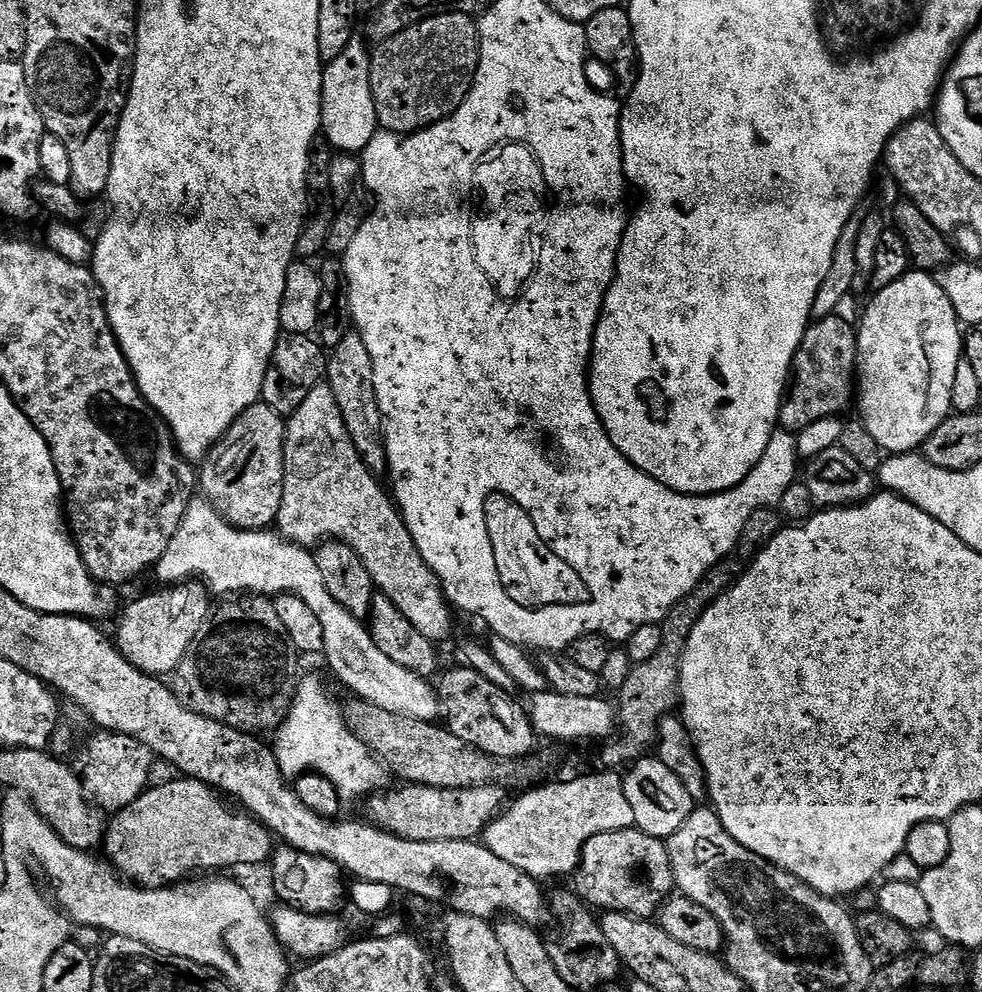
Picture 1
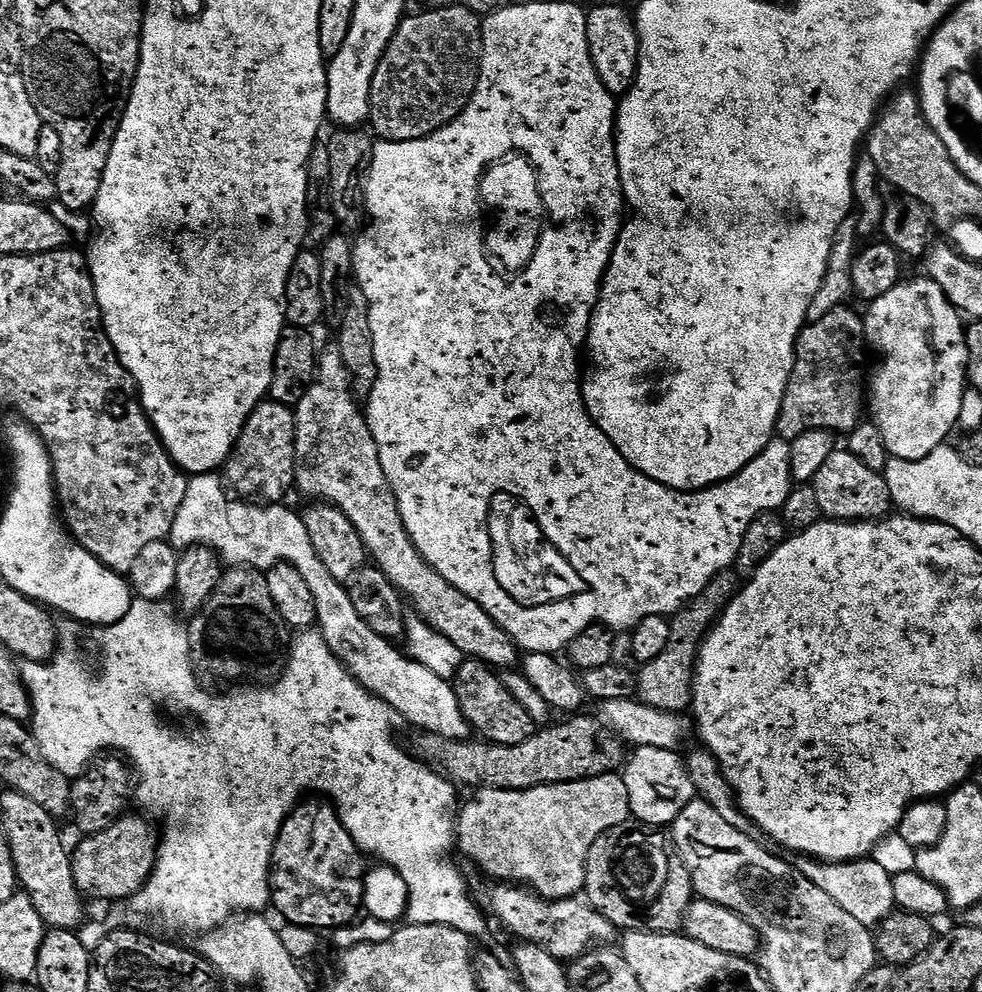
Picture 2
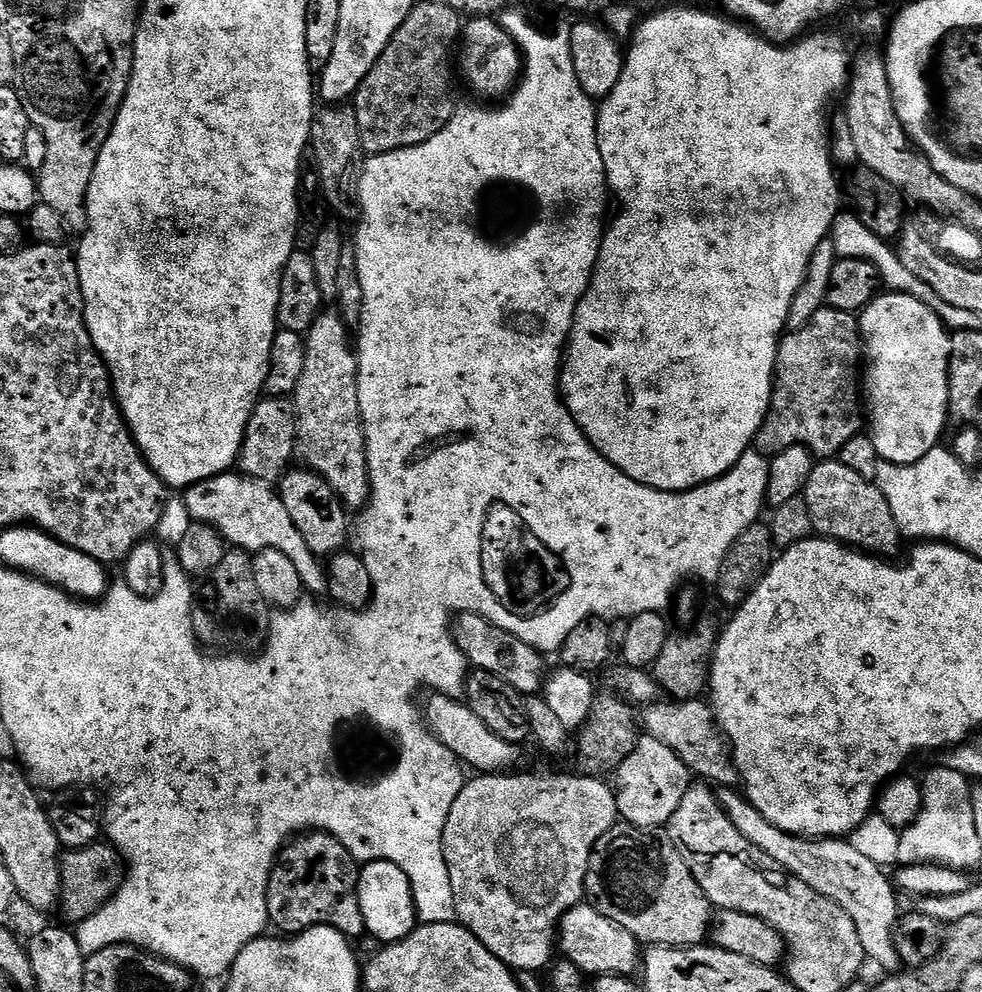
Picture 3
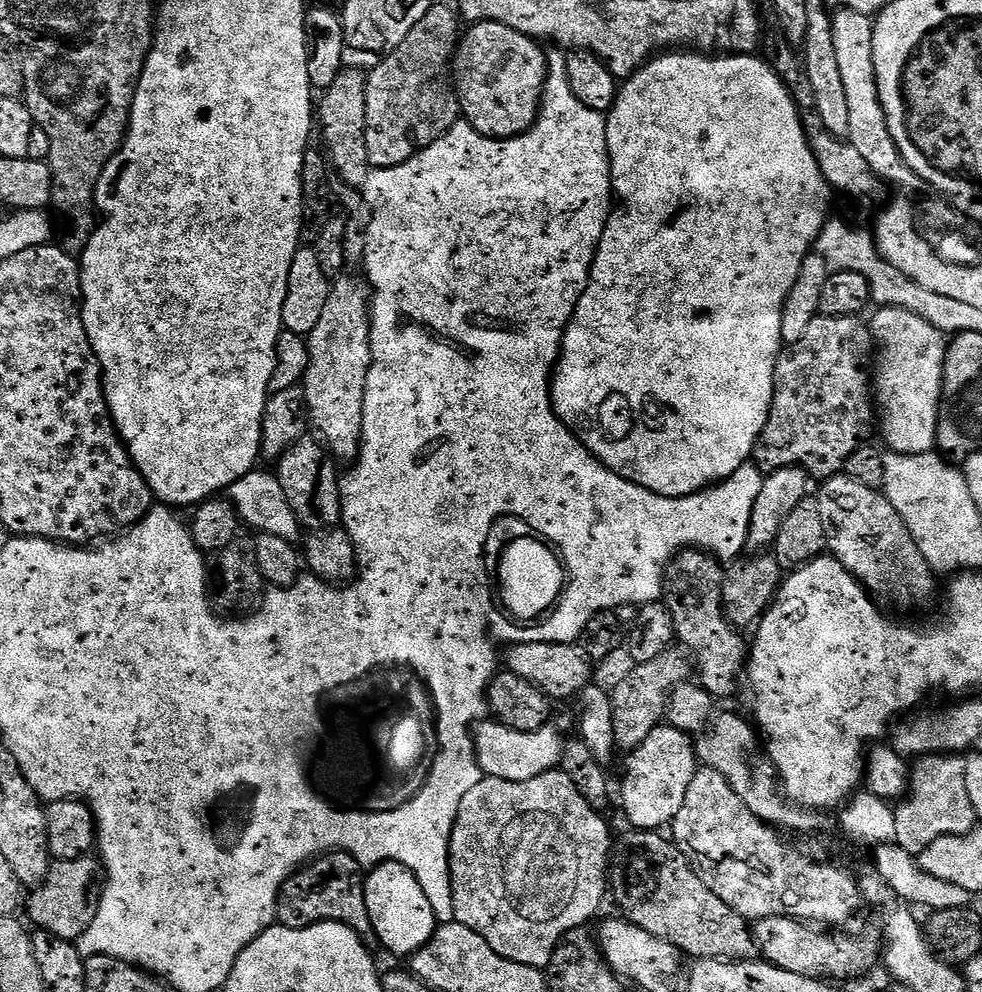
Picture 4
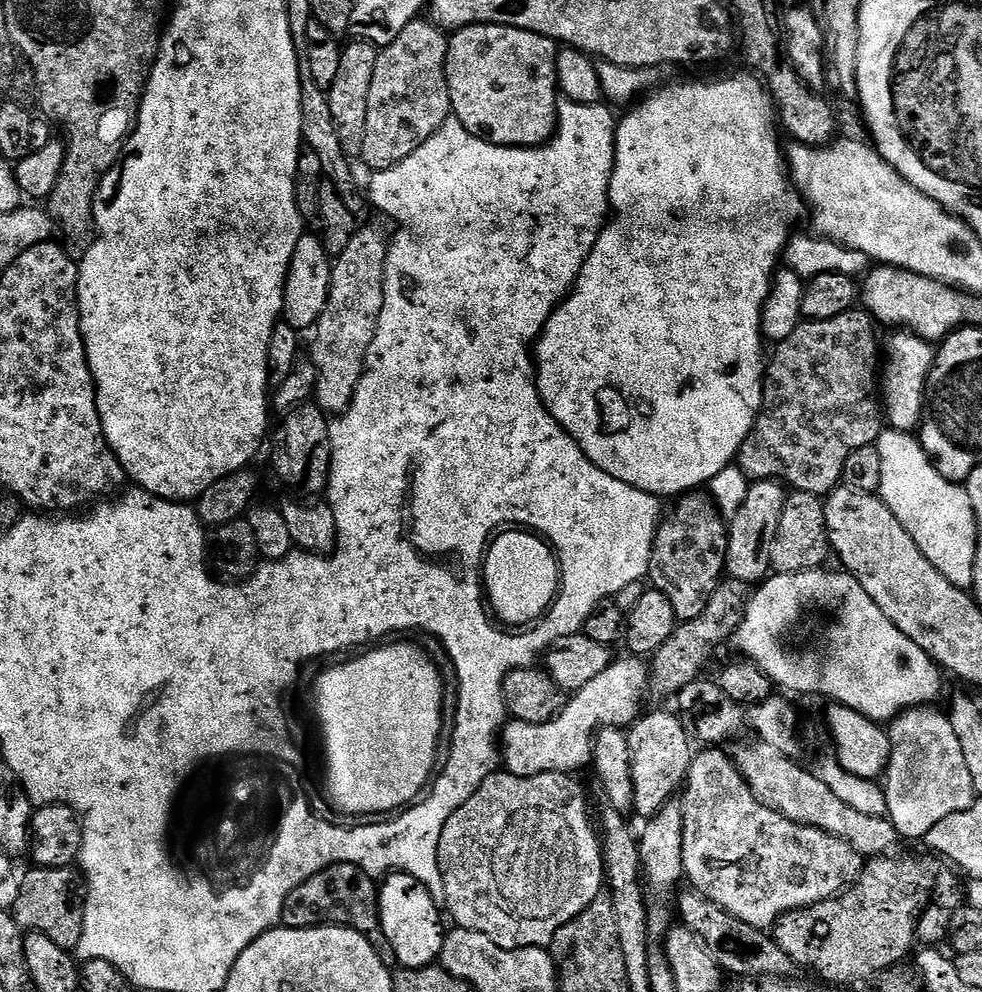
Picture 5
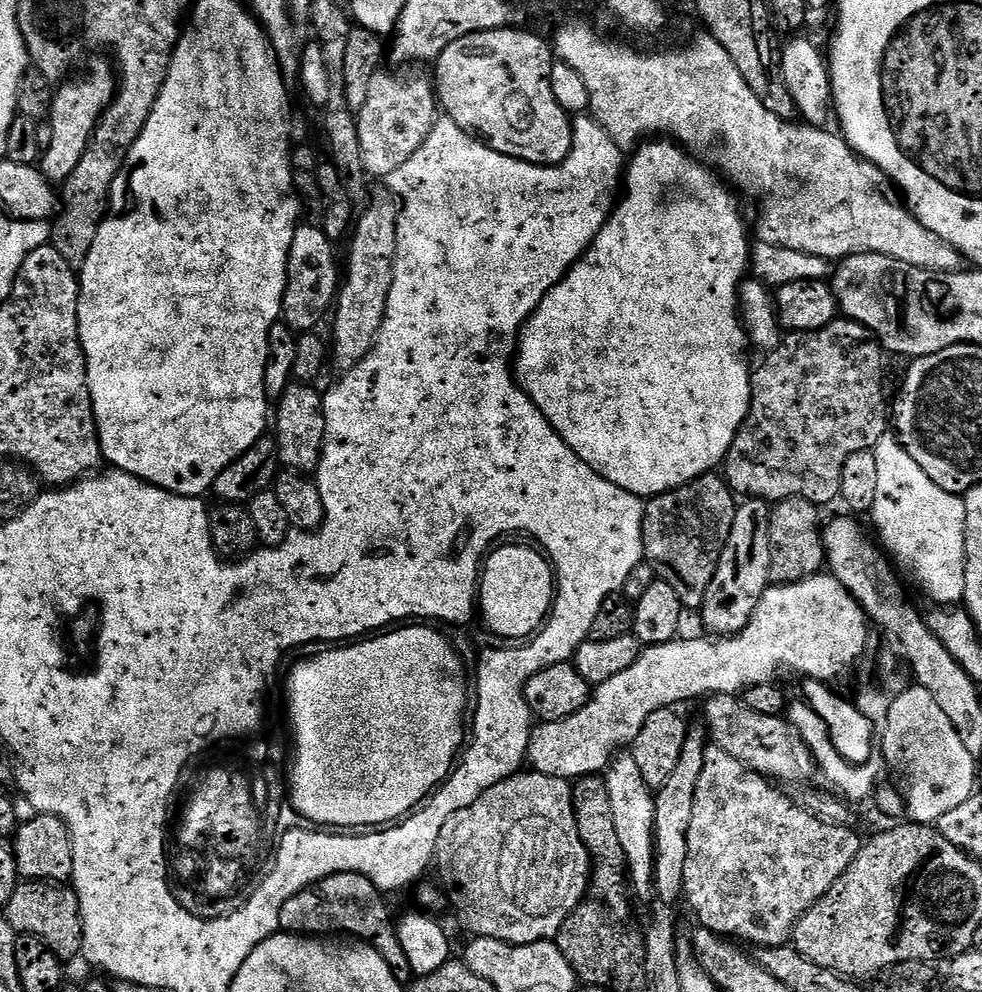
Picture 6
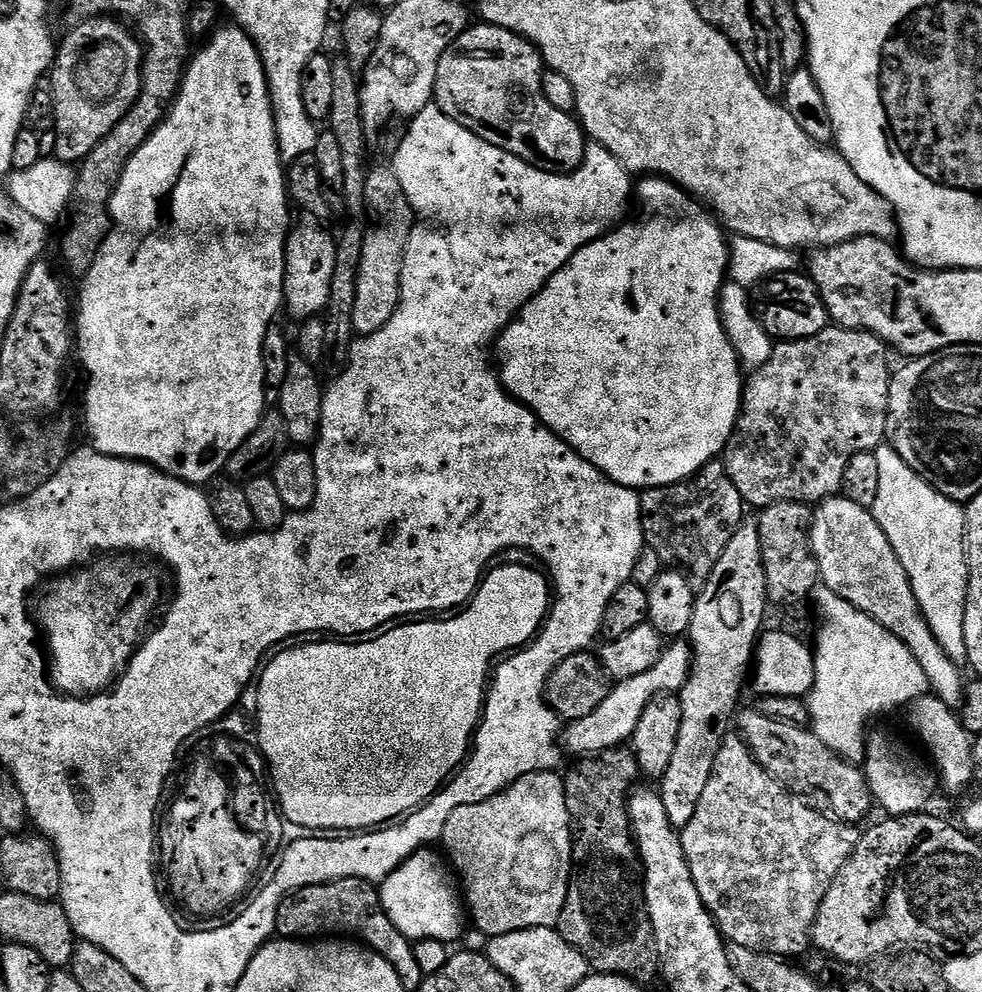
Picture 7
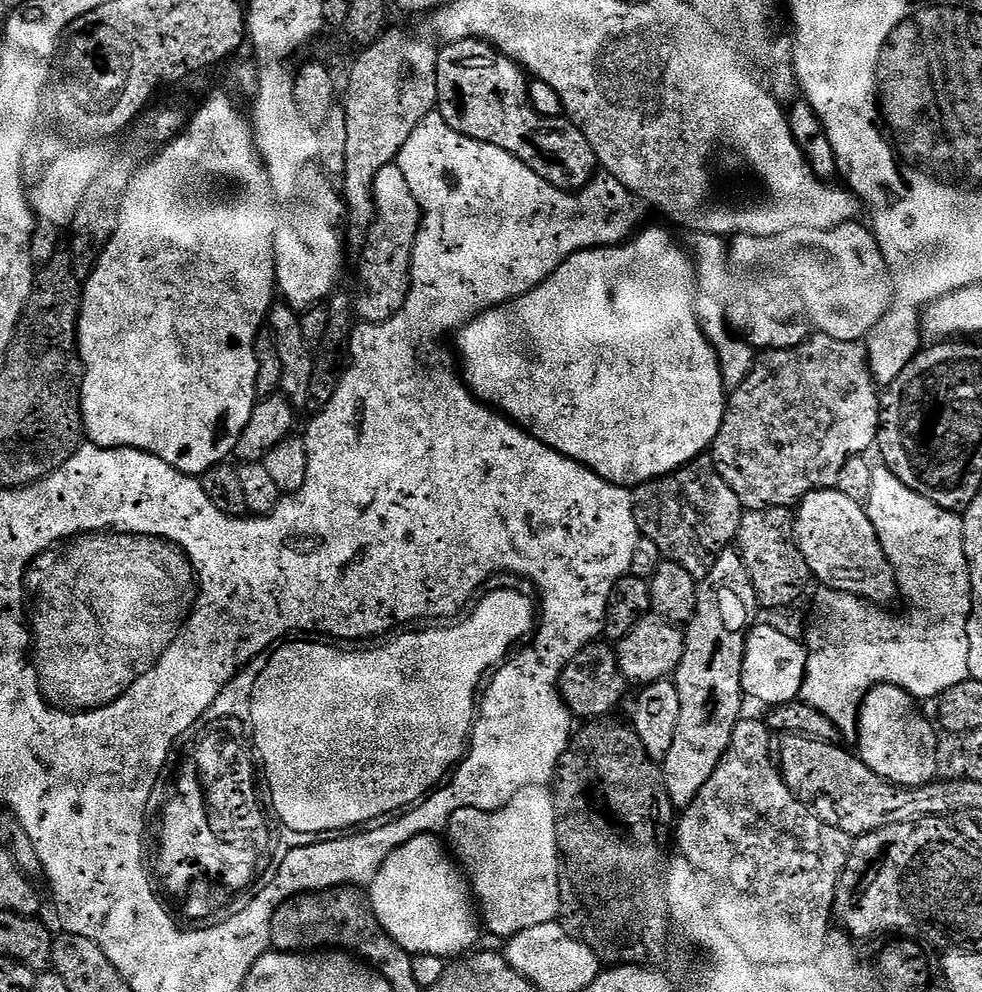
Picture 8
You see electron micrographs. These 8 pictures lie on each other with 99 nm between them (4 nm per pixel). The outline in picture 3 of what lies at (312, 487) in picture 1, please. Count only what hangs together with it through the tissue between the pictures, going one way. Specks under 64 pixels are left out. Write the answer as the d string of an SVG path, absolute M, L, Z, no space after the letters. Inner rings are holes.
M325 311L317 320L312 323L312 329L307 332L306 339L308 341L308 349L306 350L306 370L302 370L302 382L298 382L294 393L294 407L296 409L296 446L298 456L311 471L317 472L324 481L336 491L336 495L344 501L345 505L352 510L360 510L369 503L372 495L372 483L368 477L368 451L366 450L366 438L364 437L364 419L362 418L362 410L360 409L358 382L360 381L360 361L358 359L357 349L354 347L354 336L350 333L349 325L346 323L343 315L339 311ZM466 612L459 617L458 627L455 629L460 648L464 651L471 667L481 672L489 672L514 686L514 690L520 692L520 695L527 698L535 696L545 687L546 672L544 676L544 656L545 653L539 648L530 646L527 640L518 638L513 632L502 630L495 622L482 618L477 612Z

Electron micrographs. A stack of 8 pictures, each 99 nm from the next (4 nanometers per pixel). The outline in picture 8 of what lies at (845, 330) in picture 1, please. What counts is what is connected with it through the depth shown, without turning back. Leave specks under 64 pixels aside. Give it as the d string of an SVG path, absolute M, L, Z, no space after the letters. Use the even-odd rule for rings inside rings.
M816 334L793 348L761 351L746 382L727 397L722 426L710 449L712 461L745 510L792 508L812 492L835 489L842 465L875 445L881 399L868 365L867 343Z

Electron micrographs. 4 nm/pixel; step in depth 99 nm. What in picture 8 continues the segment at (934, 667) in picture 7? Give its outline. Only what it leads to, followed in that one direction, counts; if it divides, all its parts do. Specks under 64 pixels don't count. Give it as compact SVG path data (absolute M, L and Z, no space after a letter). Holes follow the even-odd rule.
M835 490L827 492L812 492L800 501L794 512L796 518L796 541L802 550L802 558L810 566L813 577L825 588L833 588L846 594L861 596L871 604L881 606L891 605L892 599L897 599L896 575L890 566L888 556L882 550L882 542L870 522L865 505L846 498L846 494Z

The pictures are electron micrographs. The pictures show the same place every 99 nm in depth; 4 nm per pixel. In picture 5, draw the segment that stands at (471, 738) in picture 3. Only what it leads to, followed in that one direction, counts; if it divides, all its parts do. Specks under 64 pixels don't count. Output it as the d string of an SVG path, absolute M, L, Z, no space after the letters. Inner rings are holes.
M627 658L628 660L613 659L612 664L606 670L602 670L602 674L598 674L598 678L594 678L594 682L589 682L587 686L582 686L580 692L575 693L561 708L560 713L555 716L550 722L545 724L531 724L530 722L522 722L521 720L512 720L505 723L502 729L502 764L507 772L515 776L537 776L538 774L550 774L551 772L566 772L569 774L579 773L579 768L588 768L592 762L592 741L596 738L596 733L601 728L622 728L627 729L629 726L636 723L641 715L640 703L644 700L644 695L647 697L650 692L650 668L643 659Z

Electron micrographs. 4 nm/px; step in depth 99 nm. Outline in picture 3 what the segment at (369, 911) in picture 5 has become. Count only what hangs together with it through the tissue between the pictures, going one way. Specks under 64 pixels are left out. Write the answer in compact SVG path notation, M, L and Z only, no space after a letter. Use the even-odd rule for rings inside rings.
M310 831L288 841L276 857L276 867L268 879L268 918L271 927L281 928L284 934L299 934L307 928L330 926L337 928L343 936L364 936L366 929L360 905L361 865L352 857L350 850L338 842L329 832Z

